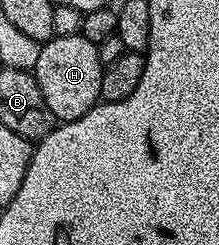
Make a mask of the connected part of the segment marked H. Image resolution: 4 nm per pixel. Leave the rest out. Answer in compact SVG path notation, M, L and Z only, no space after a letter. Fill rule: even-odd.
M81 33L75 36L54 36L44 43L32 74L37 78L43 100L47 102L58 123L79 120L79 116L98 105L103 67L99 60L97 43L87 40Z

